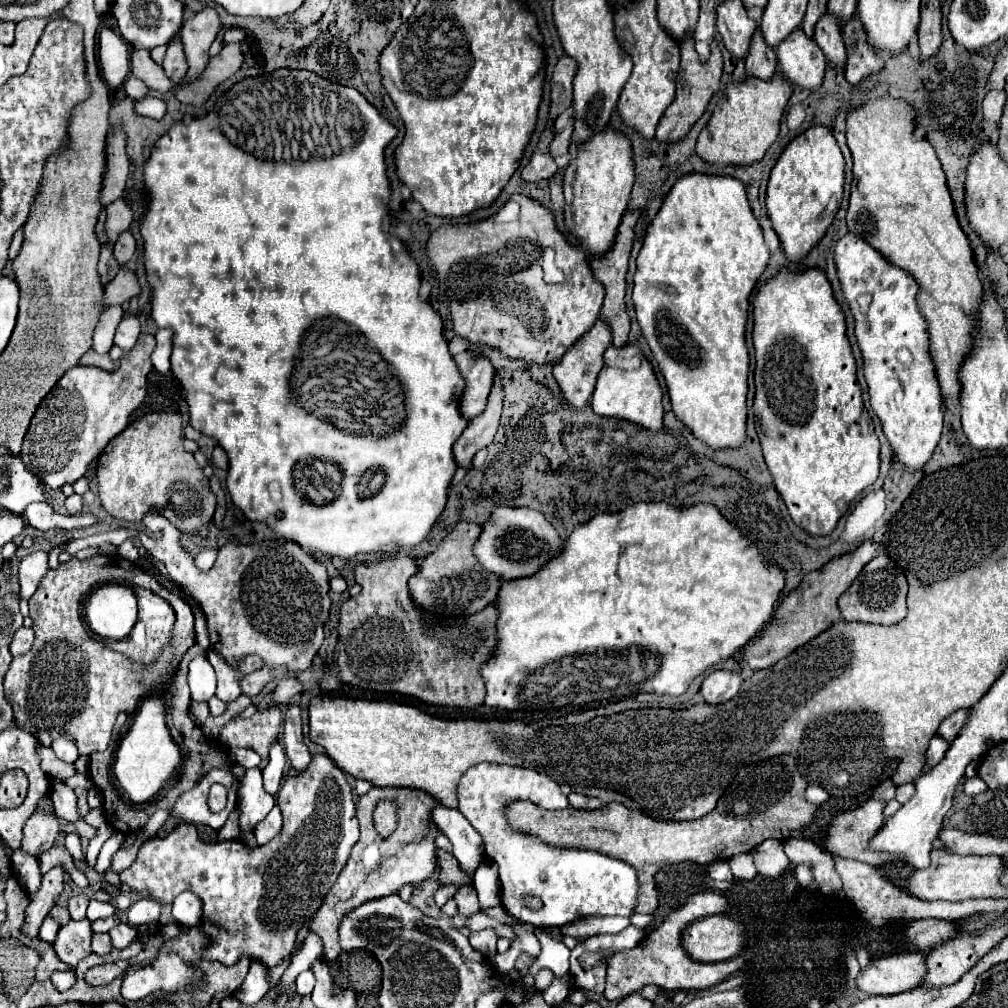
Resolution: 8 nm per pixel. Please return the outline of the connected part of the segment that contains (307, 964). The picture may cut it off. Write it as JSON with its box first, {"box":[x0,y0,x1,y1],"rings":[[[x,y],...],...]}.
{"box":[279,932,325,988],"rings":[[[309,932],[301,944],[301,950],[293,956],[293,960],[291,960],[289,968],[285,970],[283,978],[279,980],[279,984],[283,988],[289,988],[293,984],[295,976],[299,976],[303,970],[309,970],[317,960],[325,960],[325,950],[321,948],[321,940],[317,940],[317,936],[313,936]]]}

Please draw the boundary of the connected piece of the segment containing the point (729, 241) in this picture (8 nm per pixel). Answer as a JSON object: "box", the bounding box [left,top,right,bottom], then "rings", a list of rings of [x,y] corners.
{"box":[633,174,769,452],"rings":[[[689,174],[677,180],[647,228],[637,256],[633,304],[641,334],[665,378],[675,418],[713,452],[741,448],[747,440],[749,350],[745,328],[749,320],[749,296],[767,262],[769,248],[749,206],[745,186],[731,176],[703,174]]]}

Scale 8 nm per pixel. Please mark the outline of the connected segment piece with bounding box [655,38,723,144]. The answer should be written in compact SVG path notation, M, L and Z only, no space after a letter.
M685 38L681 42L681 68L679 68L679 76L677 76L677 96L673 100L673 104L665 110L659 126L657 126L657 140L659 142L679 142L681 138L685 138L685 134L693 128L693 124L705 114L711 98L715 92L719 92L719 84L721 84L721 72L723 72L723 58L721 58L721 50L717 46L717 42L711 44L711 58L707 60L707 64L699 62L699 56L693 48L693 38Z

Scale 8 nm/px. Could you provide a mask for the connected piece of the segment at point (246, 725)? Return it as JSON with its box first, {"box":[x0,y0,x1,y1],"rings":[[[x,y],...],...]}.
{"box":[219,706,281,758],"rings":[[[271,706],[251,718],[233,718],[221,728],[219,740],[229,748],[251,748],[265,758],[269,754],[269,744],[279,736],[279,726],[281,710]]]}

